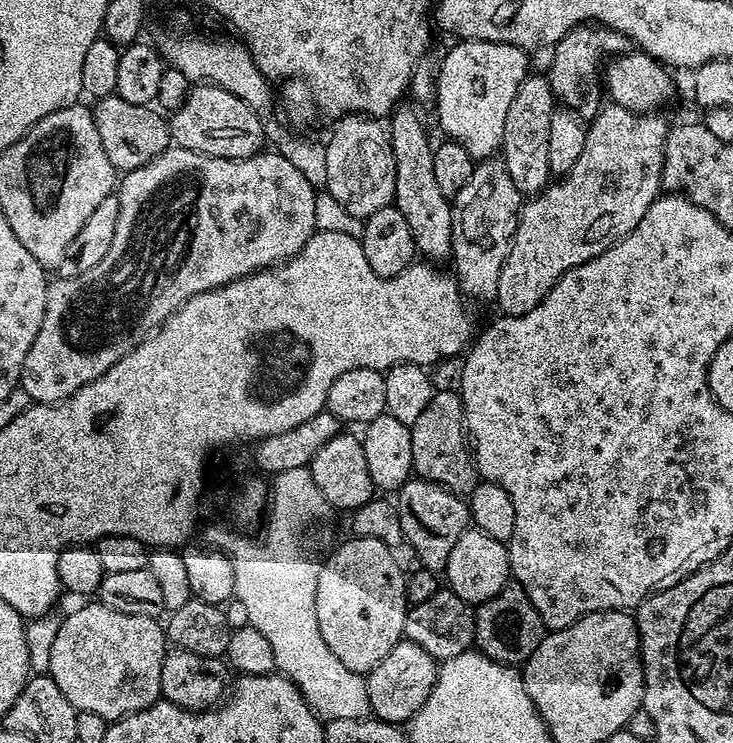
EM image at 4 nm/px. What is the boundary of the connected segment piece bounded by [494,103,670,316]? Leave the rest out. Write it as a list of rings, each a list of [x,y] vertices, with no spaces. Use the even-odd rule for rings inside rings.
[[[609,103],[607,106],[601,107],[599,114],[587,125],[584,133],[584,145],[580,148],[578,158],[572,161],[568,171],[559,177],[560,181],[557,184],[556,181],[549,183],[543,192],[537,192],[520,209],[520,221],[516,223],[516,233],[512,239],[510,254],[506,254],[506,262],[502,262],[502,274],[498,274],[498,290],[496,291],[494,304],[495,307],[500,307],[499,311],[503,315],[521,316],[530,310],[534,310],[534,306],[538,306],[543,302],[546,294],[550,294],[552,287],[571,268],[577,268],[586,262],[590,262],[598,254],[602,254],[610,246],[618,243],[626,234],[630,234],[630,230],[634,230],[634,226],[638,226],[638,222],[642,222],[642,214],[646,214],[646,210],[650,210],[650,206],[662,192],[660,175],[662,174],[662,166],[664,165],[664,143],[670,131],[670,124],[667,124],[662,117],[663,115],[660,114],[632,112],[630,109],[623,108],[614,103]]]

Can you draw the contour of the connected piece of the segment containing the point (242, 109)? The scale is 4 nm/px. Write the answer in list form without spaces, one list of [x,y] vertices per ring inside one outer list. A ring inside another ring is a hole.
[[[197,83],[180,109],[171,113],[170,127],[175,147],[214,158],[250,158],[265,147],[266,125],[260,121],[258,113],[250,110],[242,98],[230,94],[230,90],[222,90],[217,84]]]

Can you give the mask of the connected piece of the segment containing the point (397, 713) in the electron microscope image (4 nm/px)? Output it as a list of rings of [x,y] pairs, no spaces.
[[[407,638],[398,641],[394,650],[390,650],[390,654],[386,654],[386,658],[382,658],[382,662],[378,662],[378,666],[367,673],[371,715],[388,724],[407,725],[413,714],[422,710],[426,698],[430,698],[436,685],[437,671],[438,662],[426,650],[422,650],[422,646]]]

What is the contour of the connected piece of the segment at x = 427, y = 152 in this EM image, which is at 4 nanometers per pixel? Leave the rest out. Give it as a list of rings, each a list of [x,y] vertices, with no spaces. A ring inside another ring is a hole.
[[[397,107],[390,116],[390,135],[396,167],[394,207],[402,210],[402,218],[406,218],[410,225],[417,253],[432,262],[447,261],[452,254],[452,206],[449,197],[442,194],[438,181],[434,179],[434,144],[433,141],[428,141],[428,132],[420,121],[421,113],[415,107],[404,107]]]

